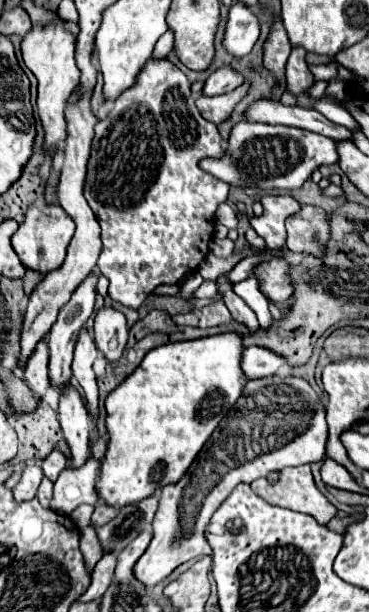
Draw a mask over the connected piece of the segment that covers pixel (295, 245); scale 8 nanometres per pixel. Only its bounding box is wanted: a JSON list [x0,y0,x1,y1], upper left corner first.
[287,205,329,255]

